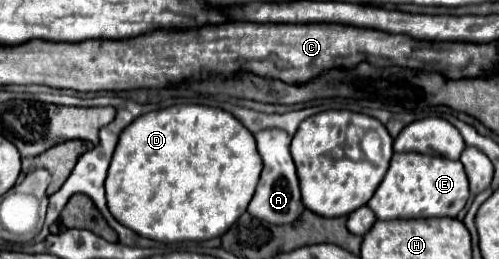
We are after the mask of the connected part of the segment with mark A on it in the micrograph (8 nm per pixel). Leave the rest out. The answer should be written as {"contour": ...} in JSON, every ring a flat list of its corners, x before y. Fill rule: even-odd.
{"contour":[[260,130,254,138,258,144,258,152,264,160,264,170,262,170,256,194,254,194,252,202,248,204,248,212,254,218,260,218,260,220,266,220,272,224,290,224,304,210,300,186,298,186,298,176,296,176,296,166,290,156,292,136,284,134,284,130]]}

